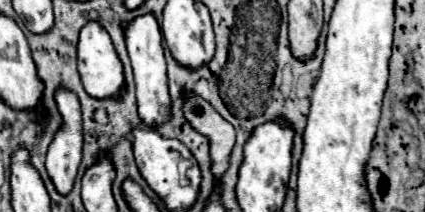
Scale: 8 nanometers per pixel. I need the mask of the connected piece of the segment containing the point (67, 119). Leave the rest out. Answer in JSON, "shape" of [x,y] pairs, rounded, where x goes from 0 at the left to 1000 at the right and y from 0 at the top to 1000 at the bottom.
{"shape":[[[158,410],[129,420],[129,486],[134,486],[134,524],[144,542],[144,590],[115,684],[106,788],[111,788],[120,854],[129,863],[129,892],[139,910],[158,920],[172,882],[172,854],[176,854],[176,825],[181,825],[181,797],[191,769],[191,731],[195,731],[191,722],[195,712],[195,552],[191,552],[191,495],[186,495],[181,448],[172,429],[162,429]]]}

